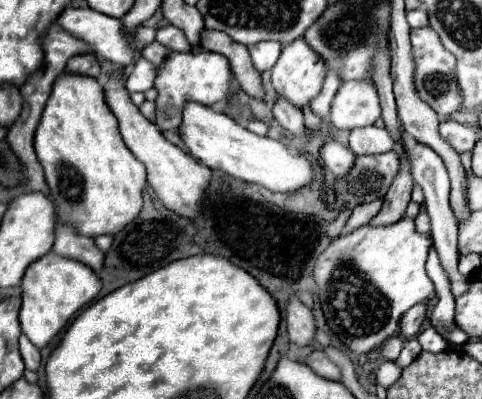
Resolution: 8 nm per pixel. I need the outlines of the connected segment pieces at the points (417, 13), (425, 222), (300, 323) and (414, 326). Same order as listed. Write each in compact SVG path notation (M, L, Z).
M412 10L412 12L408 12L408 24L410 24L410 28L428 26L428 14L424 10Z
M420 204L420 212L416 216L416 230L422 234L430 234L430 220L428 220L428 212L424 212L424 204Z
M296 296L288 304L288 334L290 342L296 346L310 346L316 338L316 320L312 316L312 310L308 310Z
M418 304L418 306L412 306L400 320L400 336L402 338L410 338L414 334L418 334L420 330L420 324L424 320L424 314L426 314L426 304Z

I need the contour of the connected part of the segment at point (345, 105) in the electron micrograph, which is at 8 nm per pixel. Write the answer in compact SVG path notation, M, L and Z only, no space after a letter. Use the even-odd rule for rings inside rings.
M350 80L344 82L330 108L330 120L340 130L354 130L370 126L380 118L380 102L372 82Z

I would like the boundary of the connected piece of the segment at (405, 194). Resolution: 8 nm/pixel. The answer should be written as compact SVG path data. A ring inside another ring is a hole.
M404 144L404 152L400 152L400 172L394 178L388 194L384 196L382 210L372 218L370 224L382 226L382 224L398 222L404 216L406 206L410 202L412 186L414 186L414 180L412 180L412 164L408 160L408 146Z

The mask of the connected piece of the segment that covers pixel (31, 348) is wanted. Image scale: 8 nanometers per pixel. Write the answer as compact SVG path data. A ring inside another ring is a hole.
M20 336L20 354L22 354L28 370L38 370L40 368L40 360L42 360L40 350L34 344L30 344L30 340L26 336Z

